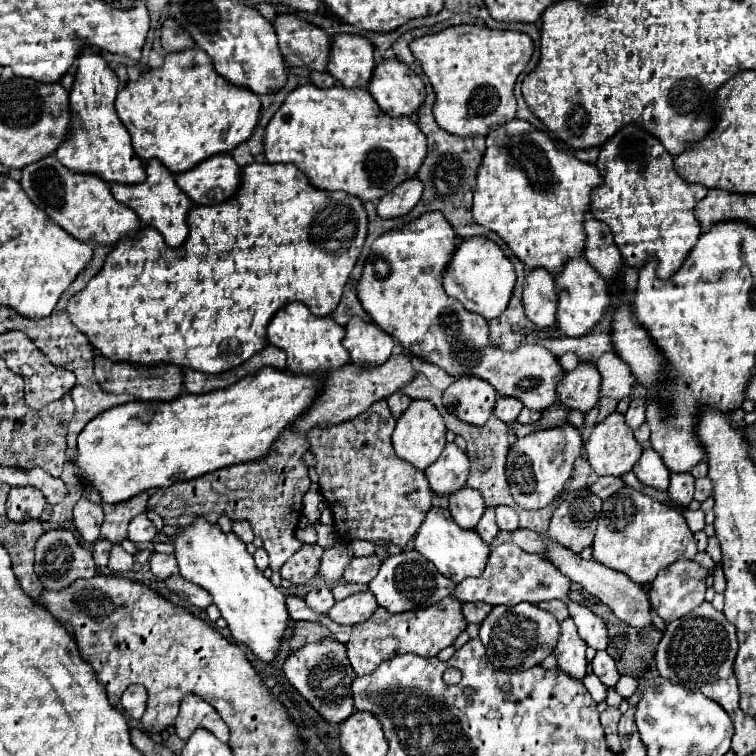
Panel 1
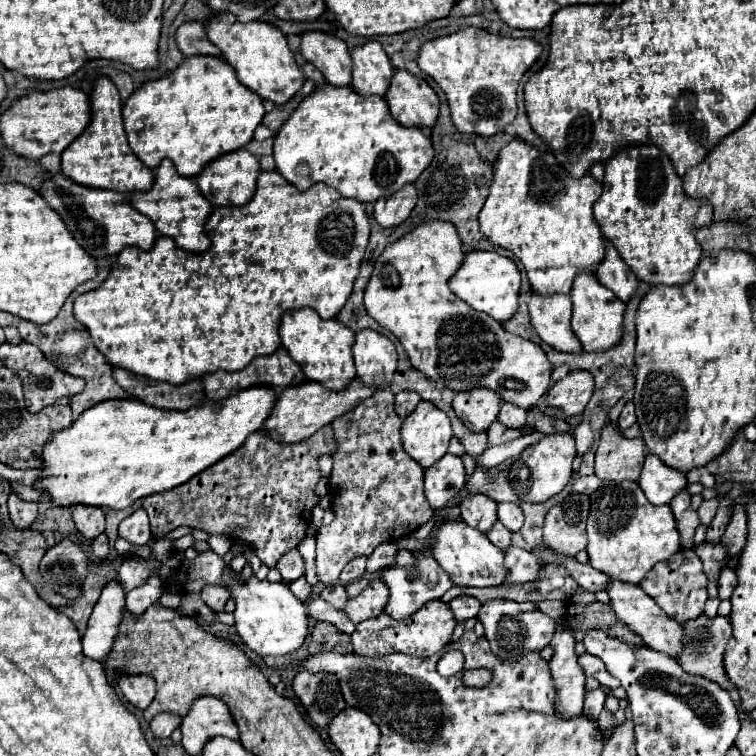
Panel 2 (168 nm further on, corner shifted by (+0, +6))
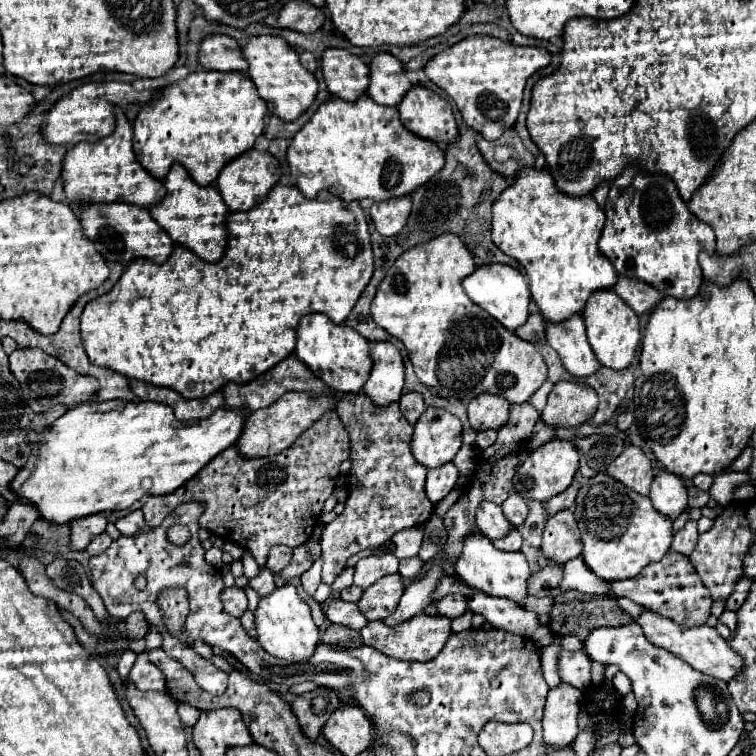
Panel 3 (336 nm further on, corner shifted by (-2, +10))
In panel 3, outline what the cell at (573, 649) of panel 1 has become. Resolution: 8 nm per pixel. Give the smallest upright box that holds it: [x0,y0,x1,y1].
[543,681,583,747]

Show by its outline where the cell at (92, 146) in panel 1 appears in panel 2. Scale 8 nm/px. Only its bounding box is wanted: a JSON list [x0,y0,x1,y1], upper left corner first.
[61,77,153,193]

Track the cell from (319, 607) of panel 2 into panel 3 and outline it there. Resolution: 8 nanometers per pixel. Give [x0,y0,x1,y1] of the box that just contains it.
[325,599,367,629]

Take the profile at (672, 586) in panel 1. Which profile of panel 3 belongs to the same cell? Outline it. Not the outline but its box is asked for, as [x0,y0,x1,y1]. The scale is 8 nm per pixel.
[607,551,713,625]

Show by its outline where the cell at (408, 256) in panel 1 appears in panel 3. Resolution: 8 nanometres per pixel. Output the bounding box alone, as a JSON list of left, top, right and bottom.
[371,233,547,403]

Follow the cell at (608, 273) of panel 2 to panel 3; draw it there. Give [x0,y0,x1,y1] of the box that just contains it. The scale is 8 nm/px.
[613,275,661,315]

